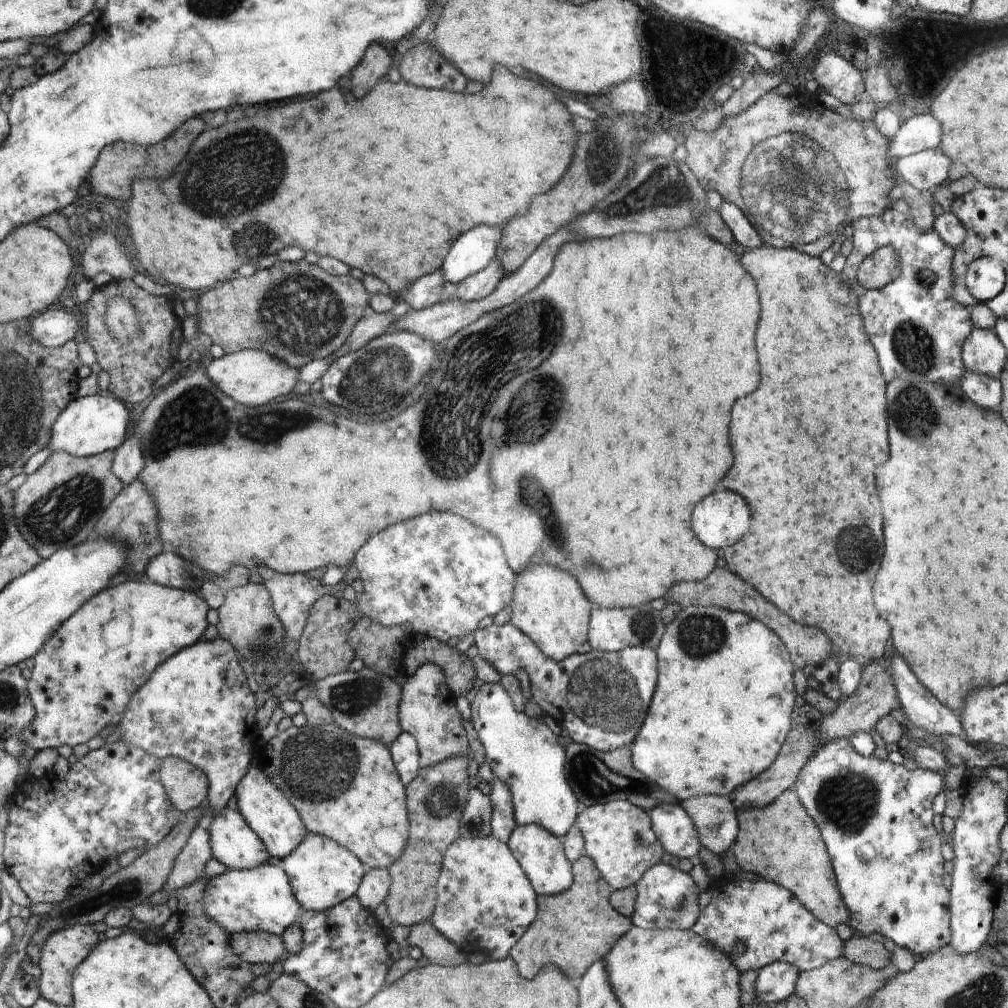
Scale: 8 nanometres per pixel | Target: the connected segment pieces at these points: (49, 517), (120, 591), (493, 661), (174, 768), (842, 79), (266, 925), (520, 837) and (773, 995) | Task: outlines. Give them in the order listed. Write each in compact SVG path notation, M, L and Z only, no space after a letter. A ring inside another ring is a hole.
M109 450L91 457L54 452L18 489L18 526L22 532L26 530L26 536L36 544L34 548L42 550L42 560L52 558L62 548L84 544L95 535L104 513L127 487L114 474L116 452Z
M132 578L130 581L121 583L120 586L106 588L100 594L90 598L90 601L65 622L56 636L46 643L45 649L35 657L33 675L29 680L29 691L35 702L38 716L30 731L9 741L6 751L19 758L24 755L24 749L28 744L34 746L36 750L60 748L66 744L75 748L88 744L106 726L120 725L134 694L153 677L158 668L181 650L197 645L204 639L204 634L210 626L208 622L210 608L209 602L206 602L206 598L199 593L164 586L149 579ZM108 622L128 622L130 642L124 646L112 648L106 642Z
M510 622L504 625L493 624L474 633L478 654L488 660L490 666L501 675L514 674L518 668L526 670L531 682L533 705L543 717L554 719L568 732L569 740L602 752L616 750L632 744L638 734L646 714L652 694L656 690L658 676L657 652L650 647L630 646L621 651L598 651L592 649L585 654L572 654L564 660L548 658L538 650L529 635L520 632Z
M176 756L166 758L161 770L164 786L180 812L192 812L208 802L211 780L206 770Z
M834 52L819 55L809 77L842 104L856 104L864 94L862 74Z
M266 863L251 869L228 869L223 875L211 878L208 892L206 892L206 910L210 918L220 922L230 935L236 932L267 932L281 937L285 930L292 926L296 920L298 900L293 892L292 884L289 882L289 875L282 867Z
M517 825L507 845L524 869L537 895L552 896L565 893L573 885L573 866L565 854L564 841L545 827Z
M772 962L758 971L755 996L766 1004L775 1006L778 1002L796 993L797 967L786 962Z

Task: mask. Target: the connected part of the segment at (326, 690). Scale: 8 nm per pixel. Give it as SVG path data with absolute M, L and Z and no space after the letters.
M365 666L359 671L346 670L318 679L314 684L312 692L315 693L315 697L330 710L333 722L342 730L349 731L351 735L378 740L386 746L392 745L401 736L402 686L393 681L390 676Z

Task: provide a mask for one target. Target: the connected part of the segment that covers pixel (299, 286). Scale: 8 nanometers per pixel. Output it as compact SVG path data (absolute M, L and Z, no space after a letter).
M300 260L300 262L276 262L272 266L272 272L268 268L260 272L255 272L249 277L235 276L232 280L219 284L215 289L209 289L209 291L203 292L200 295L198 315L204 320L204 324L208 328L208 330L202 330L204 332L203 334L210 334L214 338L215 344L223 347L226 353L230 354L246 349L262 350L276 358L282 359L282 362L286 362L288 366L301 369L308 364L308 360L312 362L312 360L328 358L328 356L340 349L348 341L350 333L357 326L357 322L364 316L364 310L366 308L368 308L368 292L364 290L364 286L362 286L360 280L354 280L352 276L344 276L344 278L342 276L332 276L332 274L326 274L326 271L322 270L322 268L310 266L306 260Z

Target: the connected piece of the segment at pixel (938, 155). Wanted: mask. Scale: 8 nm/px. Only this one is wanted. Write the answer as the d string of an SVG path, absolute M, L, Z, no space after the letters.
M939 146L896 160L898 174L920 192L933 192L937 186L948 183L950 165L950 158Z

